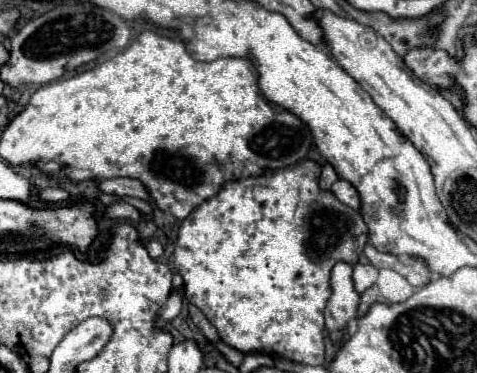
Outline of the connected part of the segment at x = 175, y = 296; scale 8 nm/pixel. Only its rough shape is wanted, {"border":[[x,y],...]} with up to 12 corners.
{"border":[[178,288],[160,308],[162,324],[182,310],[184,288]]}

